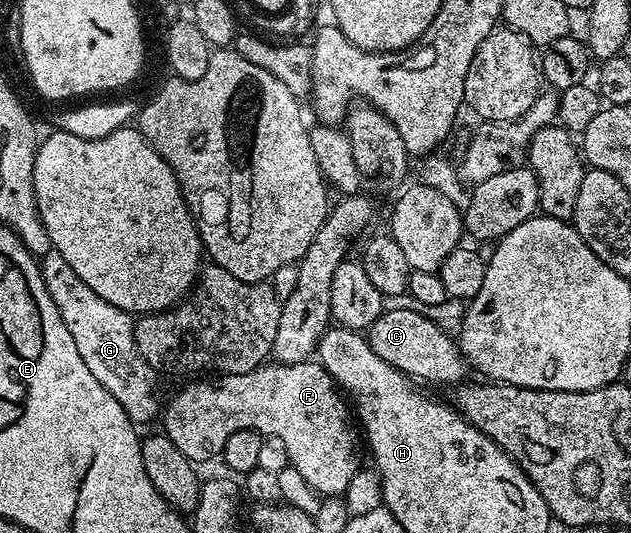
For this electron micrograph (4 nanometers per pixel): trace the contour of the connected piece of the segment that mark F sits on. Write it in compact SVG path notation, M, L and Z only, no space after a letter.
M315 360L308 362L300 362L299 364L287 365L285 363L267 362L263 366L259 366L256 370L252 370L251 373L237 373L215 376L212 378L201 378L195 381L193 384L187 385L183 390L179 391L171 400L167 402L164 407L161 421L163 420L163 432L168 436L176 448L183 452L183 456L187 456L190 462L194 464L202 464L213 457L217 458L223 451L223 448L229 440L229 437L235 432L239 432L241 429L256 430L262 437L277 438L284 446L289 459L288 463L296 468L296 471L303 476L303 480L307 484L311 485L311 488L321 495L322 497L338 497L344 495L347 485L351 482L355 472L361 469L361 438L358 431L351 426L349 420L349 414L351 418L351 410L346 404L341 401L342 395L338 388L336 381L330 376L329 373L321 366L321 364Z

